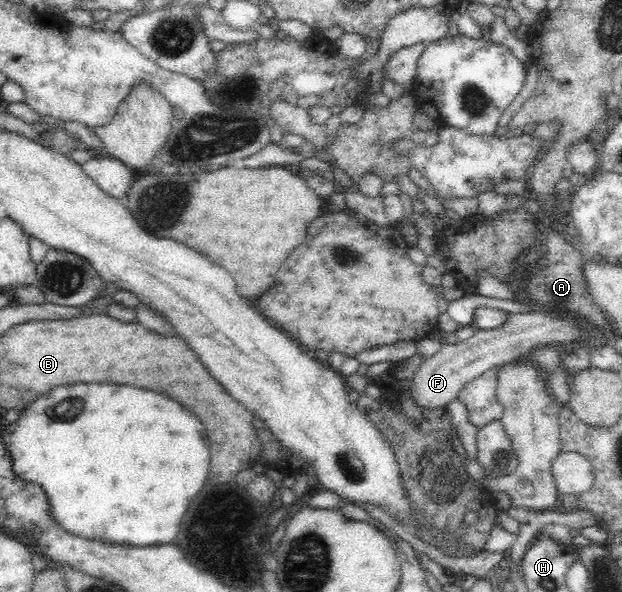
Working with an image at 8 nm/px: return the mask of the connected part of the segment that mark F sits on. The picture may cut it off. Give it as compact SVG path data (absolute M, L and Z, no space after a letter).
M543 310L529 313L505 313L506 320L489 330L477 330L468 339L457 344L442 346L435 355L427 357L419 366L419 370L412 378L410 396L421 408L439 408L457 399L464 386L479 378L486 370L507 362L515 362L523 356L528 356L533 349L543 345L571 345L573 340L581 336L589 336L589 329L585 330L585 323L576 324L573 318L558 318L550 316Z

